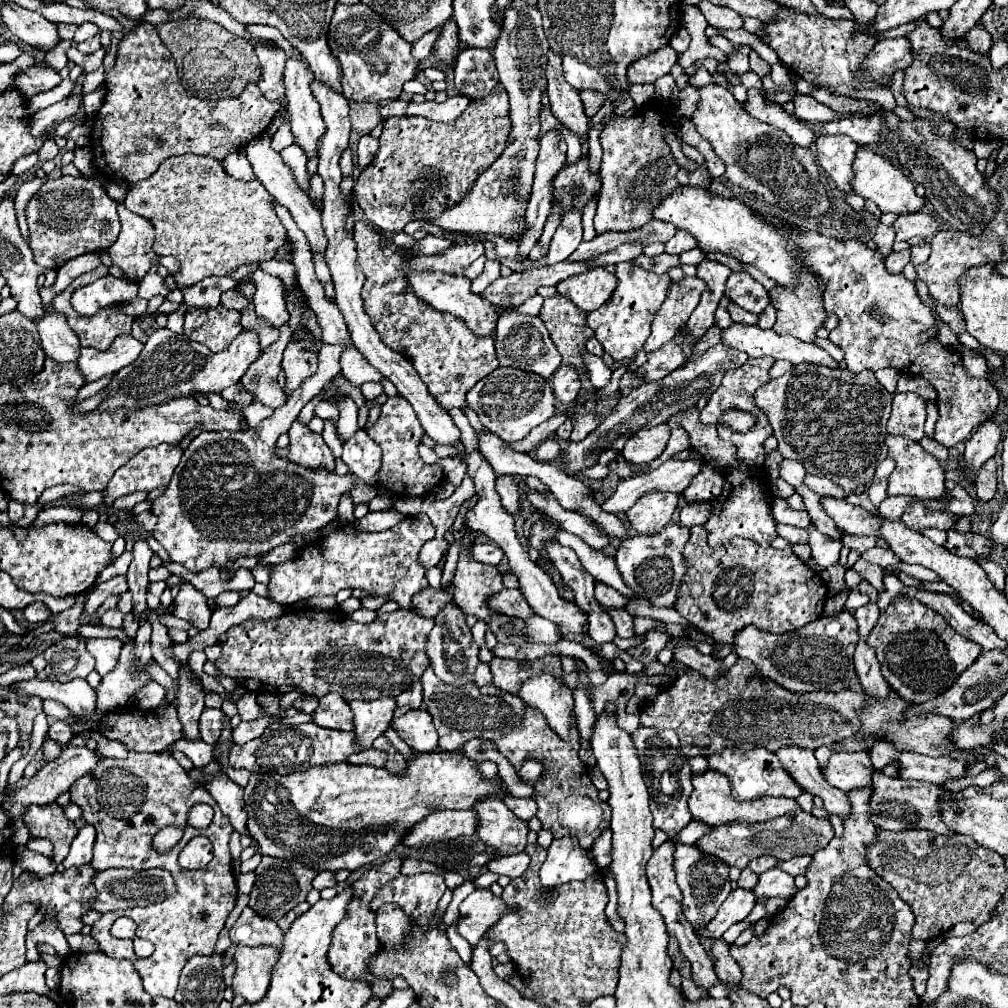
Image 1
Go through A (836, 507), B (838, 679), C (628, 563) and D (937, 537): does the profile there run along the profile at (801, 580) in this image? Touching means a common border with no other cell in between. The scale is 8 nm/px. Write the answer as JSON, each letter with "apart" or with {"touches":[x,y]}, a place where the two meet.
{"A":"apart","B":{"touches":[775,633]},"C":{"touches":[687,568]},"D":"apart"}

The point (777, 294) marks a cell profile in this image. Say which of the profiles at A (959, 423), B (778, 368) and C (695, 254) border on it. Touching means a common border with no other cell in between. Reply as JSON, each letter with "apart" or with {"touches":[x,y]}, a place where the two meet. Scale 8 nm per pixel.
{"A":{"touches":[817,279]},"B":"apart","C":"apart"}

